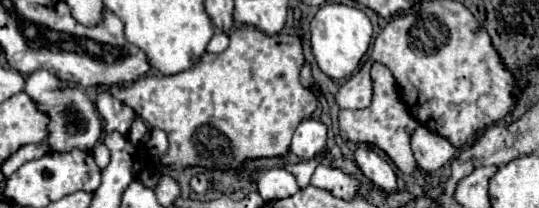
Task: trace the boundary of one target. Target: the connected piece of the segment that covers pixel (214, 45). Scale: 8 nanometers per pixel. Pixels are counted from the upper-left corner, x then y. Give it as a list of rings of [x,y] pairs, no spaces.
[[[216,32],[214,38],[208,44],[208,52],[224,52],[228,48],[228,34],[226,32]]]

